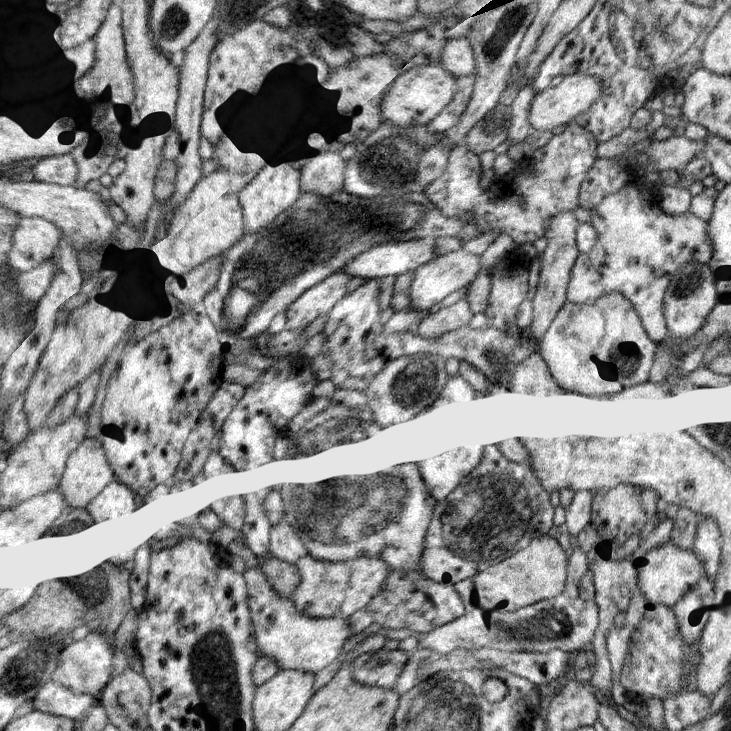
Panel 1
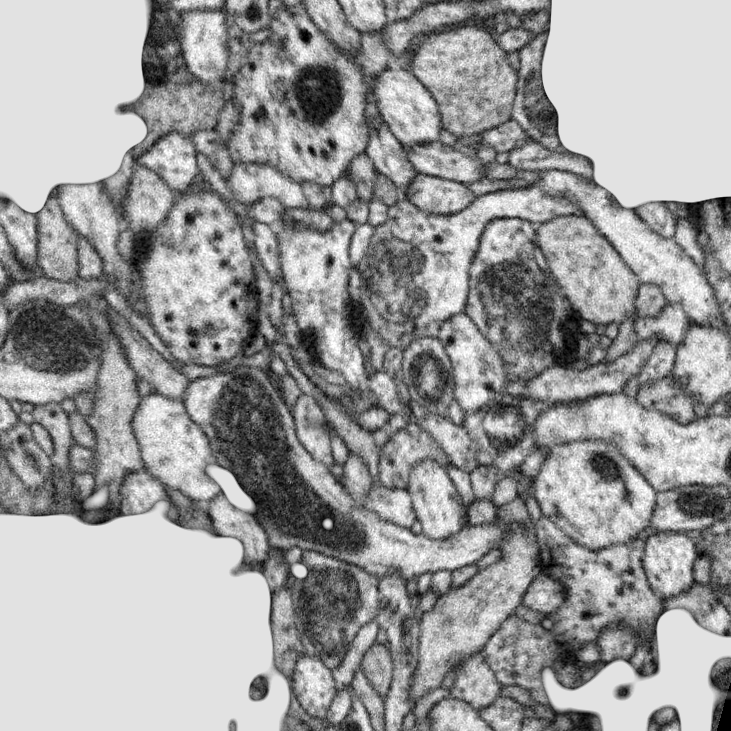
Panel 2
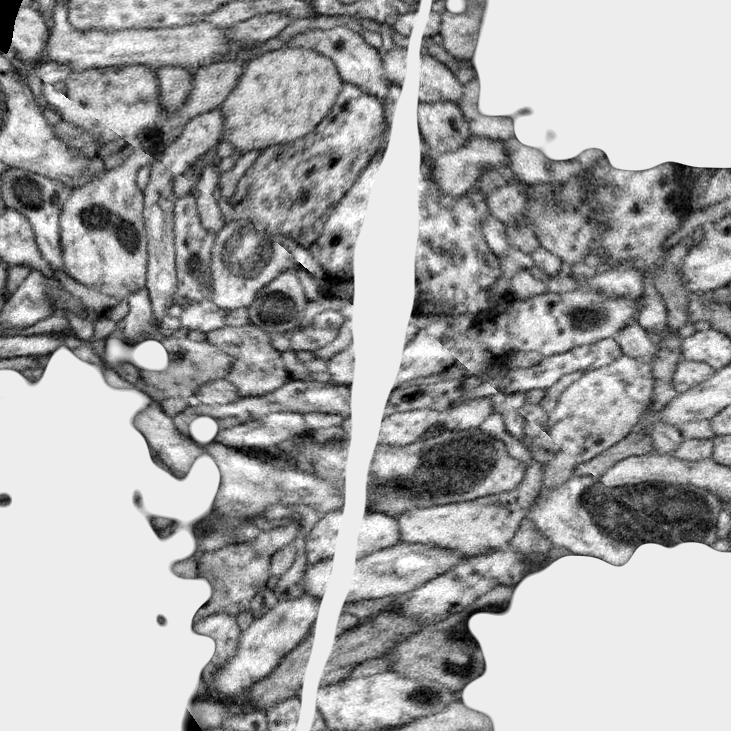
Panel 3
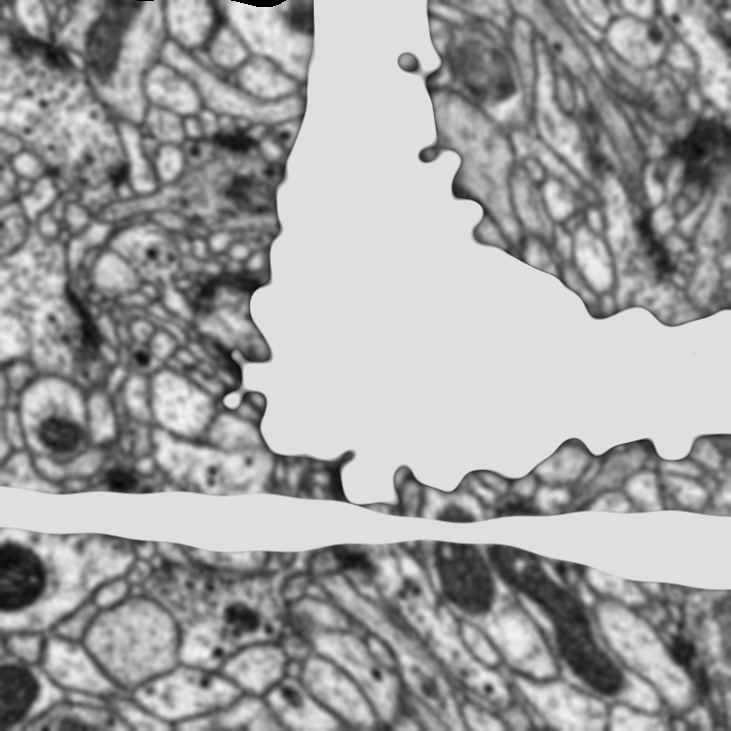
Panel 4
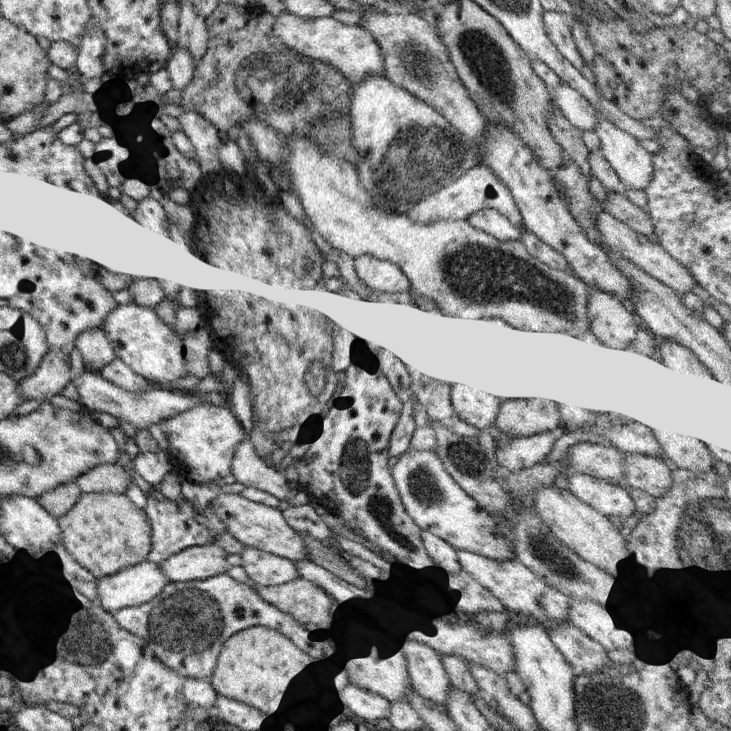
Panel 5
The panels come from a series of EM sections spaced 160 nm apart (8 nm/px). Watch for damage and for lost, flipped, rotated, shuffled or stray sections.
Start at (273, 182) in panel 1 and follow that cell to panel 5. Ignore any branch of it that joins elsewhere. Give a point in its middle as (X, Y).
(320, 38)

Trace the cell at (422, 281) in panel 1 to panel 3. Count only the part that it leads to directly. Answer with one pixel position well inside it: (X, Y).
(177, 366)

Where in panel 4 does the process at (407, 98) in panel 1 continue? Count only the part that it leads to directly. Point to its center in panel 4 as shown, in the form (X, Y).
(165, 87)

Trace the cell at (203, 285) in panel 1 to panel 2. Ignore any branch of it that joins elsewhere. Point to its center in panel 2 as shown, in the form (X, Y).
(153, 367)

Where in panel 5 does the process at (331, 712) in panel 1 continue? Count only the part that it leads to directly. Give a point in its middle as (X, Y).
(258, 665)

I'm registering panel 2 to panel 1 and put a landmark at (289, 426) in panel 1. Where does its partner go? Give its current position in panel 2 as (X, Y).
(345, 306)

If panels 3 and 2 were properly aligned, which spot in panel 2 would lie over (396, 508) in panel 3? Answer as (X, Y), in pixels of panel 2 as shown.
(256, 489)

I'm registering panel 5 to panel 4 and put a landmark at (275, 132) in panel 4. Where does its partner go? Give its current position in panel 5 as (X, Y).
(291, 12)

